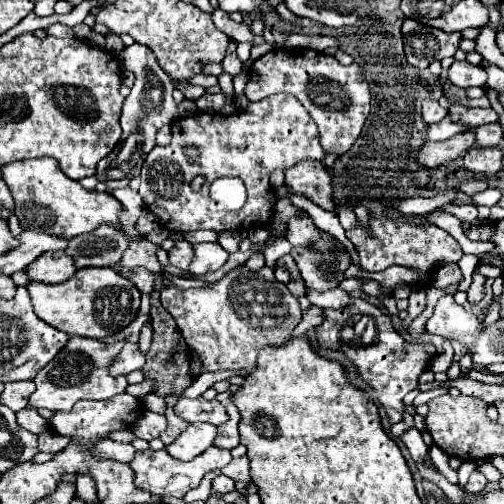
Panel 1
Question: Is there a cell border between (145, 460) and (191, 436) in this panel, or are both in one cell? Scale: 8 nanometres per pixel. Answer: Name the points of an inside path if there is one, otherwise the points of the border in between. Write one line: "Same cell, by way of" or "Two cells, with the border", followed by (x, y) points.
Two cells, with the border (164, 450), (170, 454), (170, 457), (186, 462), (191, 461), (200, 453), (206, 451), (208, 447), (213, 446)

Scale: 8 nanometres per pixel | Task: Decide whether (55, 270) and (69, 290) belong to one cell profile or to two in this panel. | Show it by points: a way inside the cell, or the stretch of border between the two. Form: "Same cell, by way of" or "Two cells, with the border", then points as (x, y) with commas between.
Two cells, with the border (29, 281), (41, 281), (45, 284), (63, 283), (64, 281), (71, 279), (79, 270)

